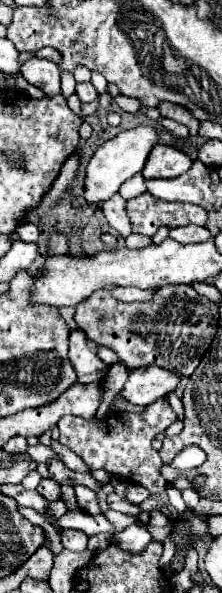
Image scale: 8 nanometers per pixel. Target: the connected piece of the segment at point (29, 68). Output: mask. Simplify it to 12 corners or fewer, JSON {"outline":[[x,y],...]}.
{"outline":[[40,57],[22,63],[24,79],[46,95],[60,93],[60,69]]}

